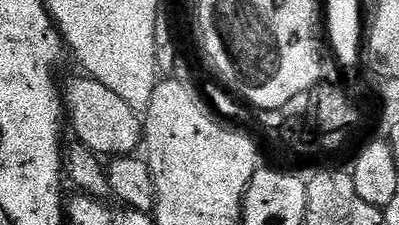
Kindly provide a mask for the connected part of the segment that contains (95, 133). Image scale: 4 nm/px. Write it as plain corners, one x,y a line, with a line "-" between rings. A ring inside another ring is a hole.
87,76
72,78
63,83
62,97
66,107
66,118
73,130
75,141
90,148
97,156
122,158
132,156
141,149
144,141
144,123
141,115
126,100
121,100
106,84
-
137,149
137,150
136,150

